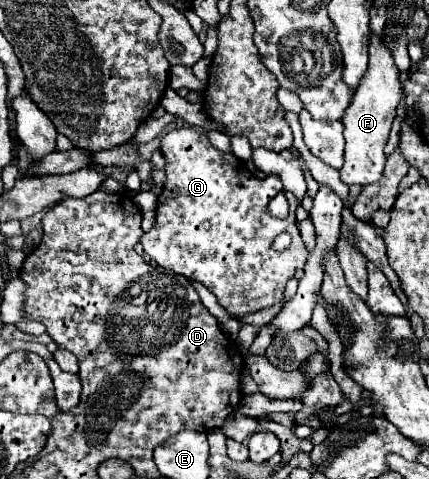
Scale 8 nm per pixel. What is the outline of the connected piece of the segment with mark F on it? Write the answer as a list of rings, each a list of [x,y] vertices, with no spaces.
[[[371,36],[369,42],[369,70],[363,76],[363,82],[353,92],[353,98],[345,110],[343,124],[345,124],[345,164],[339,170],[341,180],[347,186],[367,186],[377,182],[383,176],[387,156],[383,152],[387,140],[391,122],[395,118],[395,108],[401,100],[401,84],[399,84],[399,70],[395,62],[391,62],[391,54],[387,54],[387,48],[381,42],[381,36]]]

